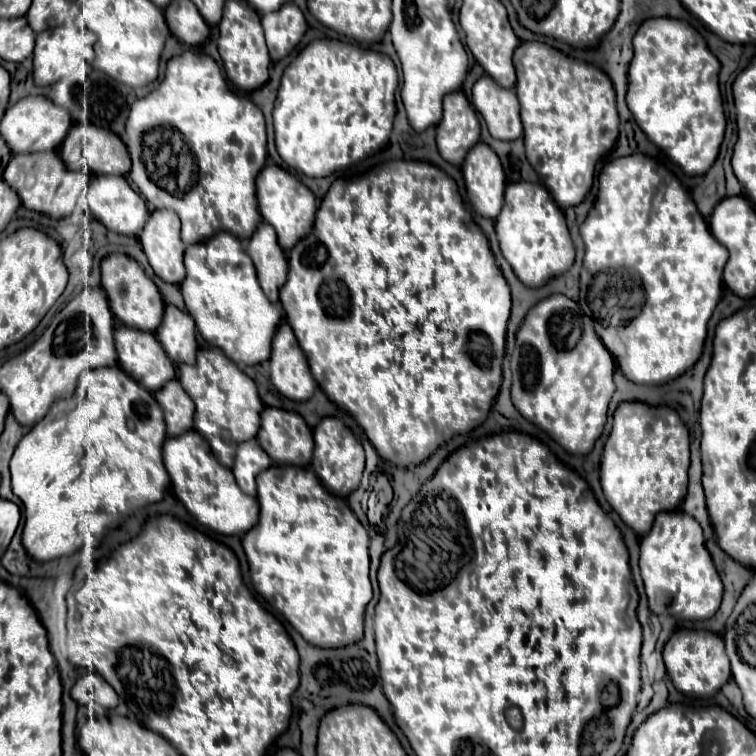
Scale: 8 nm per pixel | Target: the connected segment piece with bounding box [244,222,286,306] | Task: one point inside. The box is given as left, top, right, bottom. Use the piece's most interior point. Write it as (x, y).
(268, 257)

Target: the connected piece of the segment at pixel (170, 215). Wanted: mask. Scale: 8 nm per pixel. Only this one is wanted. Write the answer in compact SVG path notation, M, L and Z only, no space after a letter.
M170 210L150 212L148 222L140 232L140 242L154 272L170 284L180 284L186 270L182 264L184 244L180 240L178 214Z

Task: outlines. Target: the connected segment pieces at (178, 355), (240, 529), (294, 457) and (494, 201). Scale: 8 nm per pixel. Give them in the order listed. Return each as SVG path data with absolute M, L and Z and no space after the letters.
M174 304L164 306L162 322L156 330L158 340L174 364L196 360L196 328L190 314L182 312Z
M196 430L166 438L164 466L170 474L176 496L184 502L188 512L210 530L220 534L244 534L258 522L258 500L238 488L232 470L214 458L212 450L208 450L208 442Z
M264 406L260 414L258 442L274 464L308 466L314 450L312 430L298 412Z
M478 142L466 154L466 160L462 162L462 174L466 182L466 196L472 208L480 216L494 220L502 210L506 188L504 168L496 152L488 144Z

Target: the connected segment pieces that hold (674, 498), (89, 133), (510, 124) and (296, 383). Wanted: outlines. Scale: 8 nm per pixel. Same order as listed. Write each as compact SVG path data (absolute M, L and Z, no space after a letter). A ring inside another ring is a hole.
M620 402L614 412L612 432L604 444L600 478L606 500L638 536L650 530L658 512L676 510L682 504L688 468L690 434L676 410L668 406L654 408L642 402Z
M74 124L60 146L60 156L62 154L64 154L64 164L70 170L76 170L80 164L86 164L94 174L124 176L130 170L130 156L124 142L114 132L100 128L96 124ZM70 154L72 162L68 162Z
M484 74L472 88L472 102L484 116L492 138L516 140L522 136L520 104L512 88L504 88Z
M286 320L274 332L268 366L270 380L280 394L292 400L308 400L312 396L316 382Z

